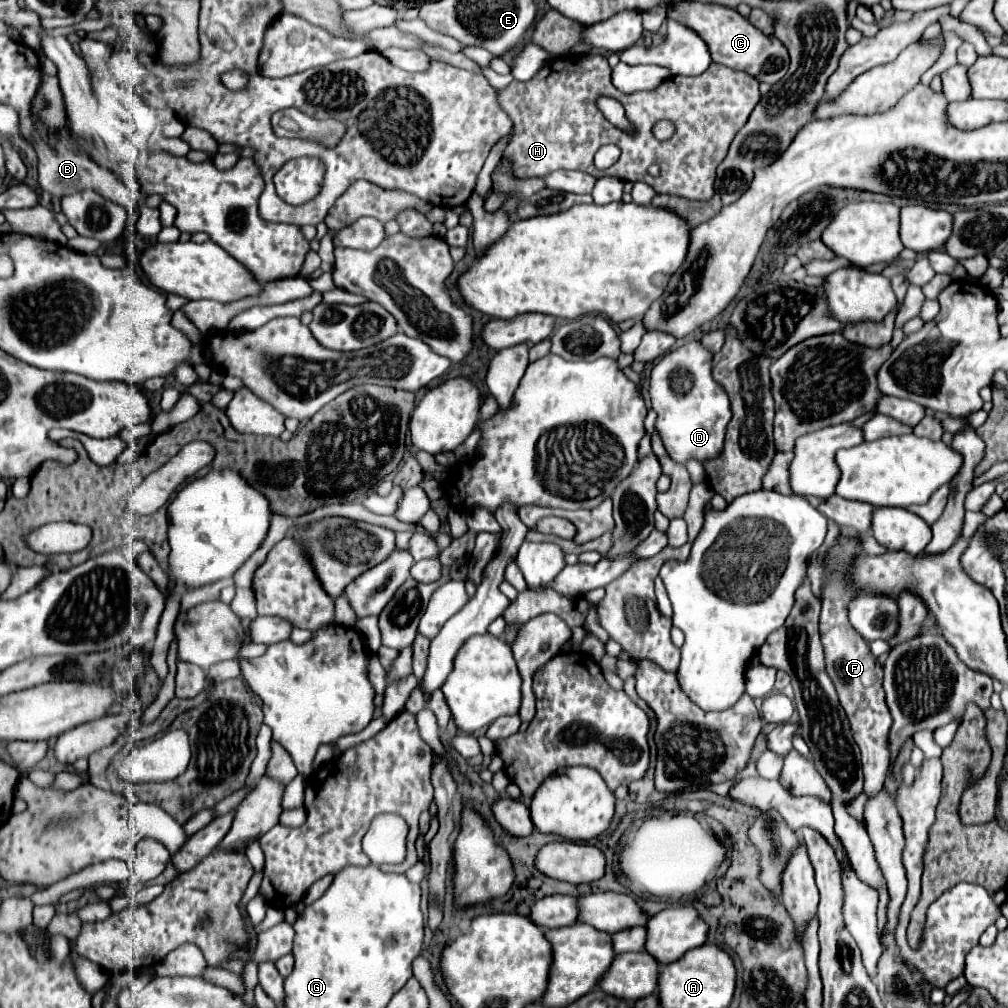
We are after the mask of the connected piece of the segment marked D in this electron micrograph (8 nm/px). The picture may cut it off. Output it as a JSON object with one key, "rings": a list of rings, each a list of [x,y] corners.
{"rings":[[[688,341],[686,345],[666,353],[652,369],[650,377],[650,399],[652,399],[652,409],[656,411],[656,431],[670,455],[672,461],[686,465],[686,461],[696,459],[700,463],[716,459],[720,451],[724,449],[724,435],[726,435],[726,425],[730,421],[730,399],[724,387],[714,381],[712,377],[712,353],[704,349],[700,341]]]}

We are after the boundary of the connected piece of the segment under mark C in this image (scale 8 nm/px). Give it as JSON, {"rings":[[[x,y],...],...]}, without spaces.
{"rings":[[[676,1],[670,5],[670,17],[682,21],[684,25],[692,27],[710,47],[710,55],[714,63],[728,65],[736,71],[750,73],[758,81],[764,81],[768,85],[774,85],[780,81],[790,65],[788,51],[784,49],[784,43],[776,39],[774,35],[764,35],[758,27],[754,27],[746,17],[742,17],[736,9],[712,5],[712,3],[682,3]]]}

